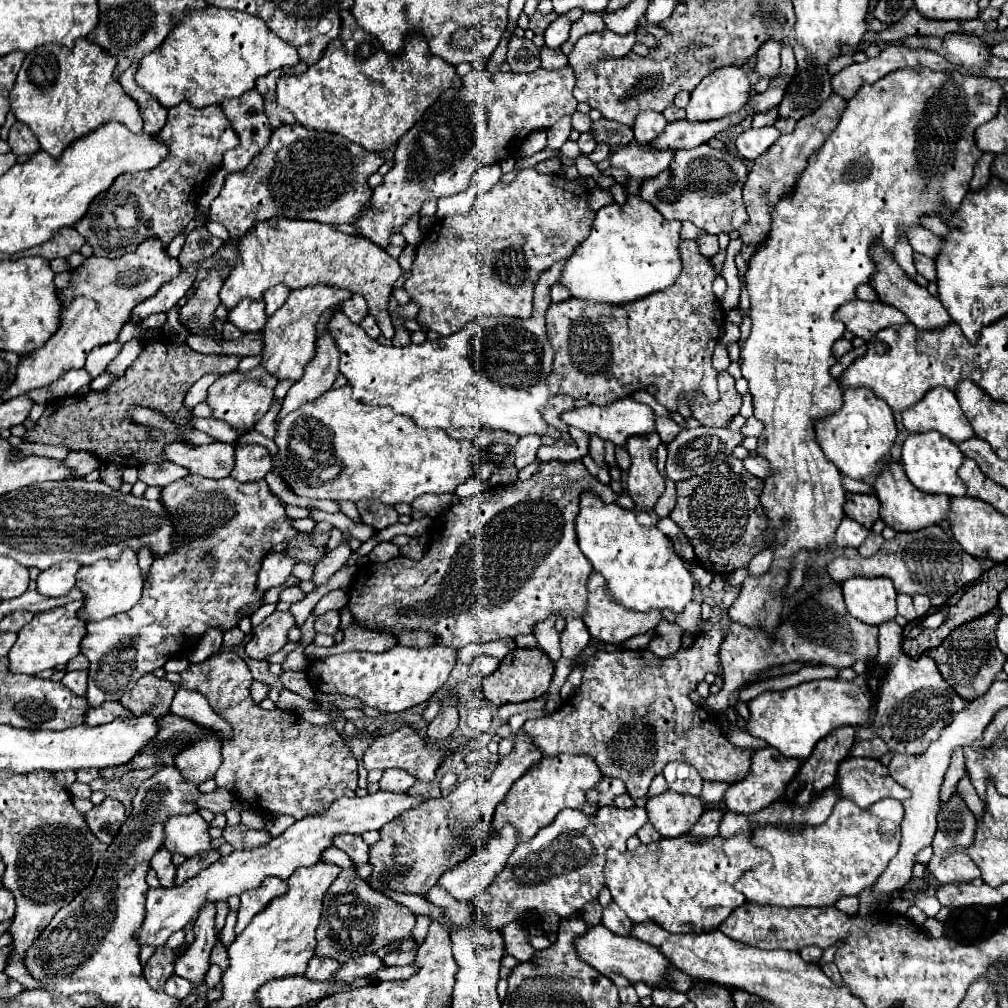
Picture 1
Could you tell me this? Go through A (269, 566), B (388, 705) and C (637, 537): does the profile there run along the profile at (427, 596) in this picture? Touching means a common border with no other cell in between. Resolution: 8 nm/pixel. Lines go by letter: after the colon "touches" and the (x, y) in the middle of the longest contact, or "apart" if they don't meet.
A: apart
B: touches (447, 645)
C: touches (577, 516)

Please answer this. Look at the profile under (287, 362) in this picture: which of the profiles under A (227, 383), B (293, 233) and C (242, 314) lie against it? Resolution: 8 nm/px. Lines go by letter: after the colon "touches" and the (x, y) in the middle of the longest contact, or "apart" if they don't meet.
A: touches (269, 373)
B: touches (326, 285)
C: touches (265, 323)

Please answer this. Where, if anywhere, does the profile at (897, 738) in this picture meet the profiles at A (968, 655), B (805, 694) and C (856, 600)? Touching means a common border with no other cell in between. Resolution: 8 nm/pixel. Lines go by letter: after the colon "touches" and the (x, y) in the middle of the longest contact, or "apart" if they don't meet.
A: touches (944, 678)
B: touches (870, 722)
C: touches (885, 621)

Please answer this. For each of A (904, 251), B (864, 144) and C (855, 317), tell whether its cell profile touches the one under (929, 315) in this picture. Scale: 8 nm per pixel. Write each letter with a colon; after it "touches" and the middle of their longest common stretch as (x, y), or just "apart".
A: touches (901, 267)
B: touches (875, 260)
C: touches (895, 308)

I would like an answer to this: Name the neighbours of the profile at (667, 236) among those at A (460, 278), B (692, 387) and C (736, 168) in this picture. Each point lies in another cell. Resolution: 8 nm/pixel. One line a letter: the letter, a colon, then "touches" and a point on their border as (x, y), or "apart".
A: touches (584, 238)
B: touches (642, 296)
C: touches (658, 210)

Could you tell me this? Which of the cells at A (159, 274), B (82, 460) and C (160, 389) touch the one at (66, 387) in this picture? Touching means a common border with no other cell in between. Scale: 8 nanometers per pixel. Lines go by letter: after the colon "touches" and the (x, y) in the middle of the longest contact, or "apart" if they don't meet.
A: touches (62, 374)
B: apart
C: touches (65, 396)

